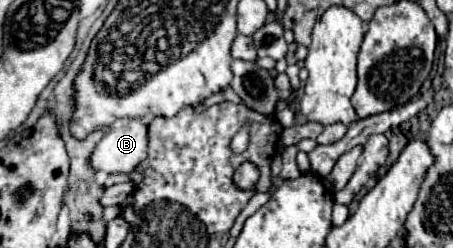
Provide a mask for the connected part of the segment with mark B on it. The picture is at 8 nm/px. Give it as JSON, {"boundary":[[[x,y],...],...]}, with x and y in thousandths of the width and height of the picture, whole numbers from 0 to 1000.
{"boundary":[[[313,480],[256,488],[203,617],[203,673],[234,698],[287,698],[327,633],[327,504]]]}

